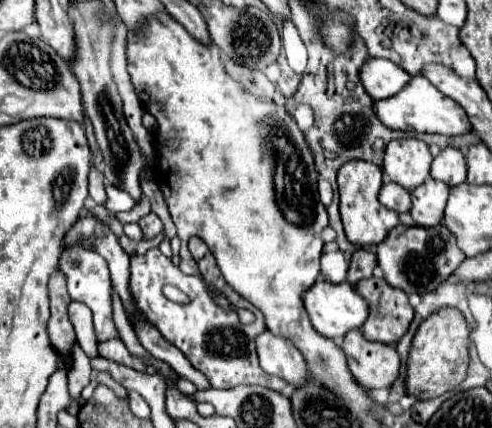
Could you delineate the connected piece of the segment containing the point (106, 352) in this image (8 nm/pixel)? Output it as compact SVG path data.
M119 338L109 340L109 342L101 342L99 344L99 354L103 358L107 358L107 360L125 364L125 366L129 366L133 370L145 370L147 368L147 362L143 358L139 358L139 356L133 356Z

